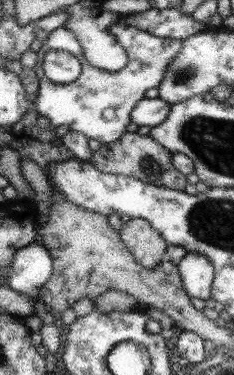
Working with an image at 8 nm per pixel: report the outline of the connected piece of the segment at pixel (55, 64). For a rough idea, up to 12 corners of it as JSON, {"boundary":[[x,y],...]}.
{"boundary":[[50,50],[43,72],[52,83],[72,83],[81,72],[73,55]]}

